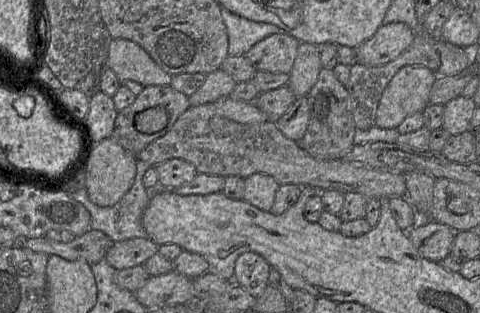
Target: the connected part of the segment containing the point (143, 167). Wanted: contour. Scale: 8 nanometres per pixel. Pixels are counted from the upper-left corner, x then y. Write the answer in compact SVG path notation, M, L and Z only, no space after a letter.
M137 160L134 183L129 191L114 206L100 207L94 204L90 200L85 188L67 193L71 198L82 204L87 209L91 217L91 229L103 232L112 242L138 237L148 238L147 232L143 226L143 213L148 206L151 191L144 186L143 176L150 167L151 165L149 163Z

